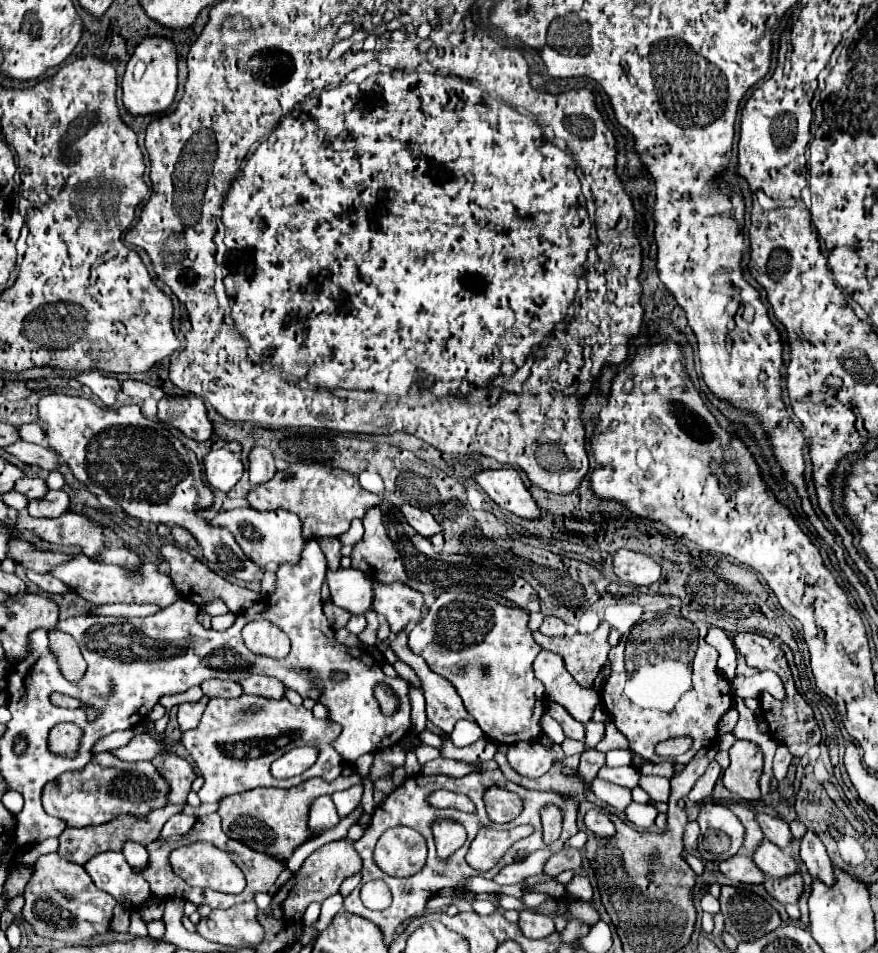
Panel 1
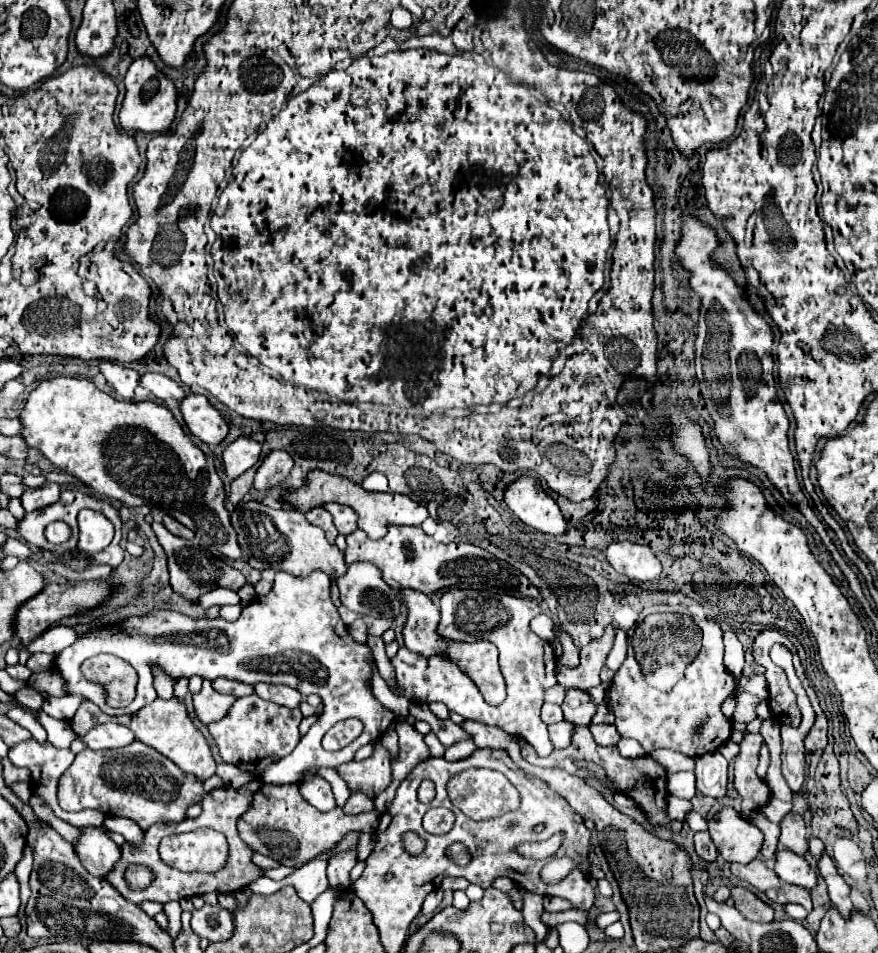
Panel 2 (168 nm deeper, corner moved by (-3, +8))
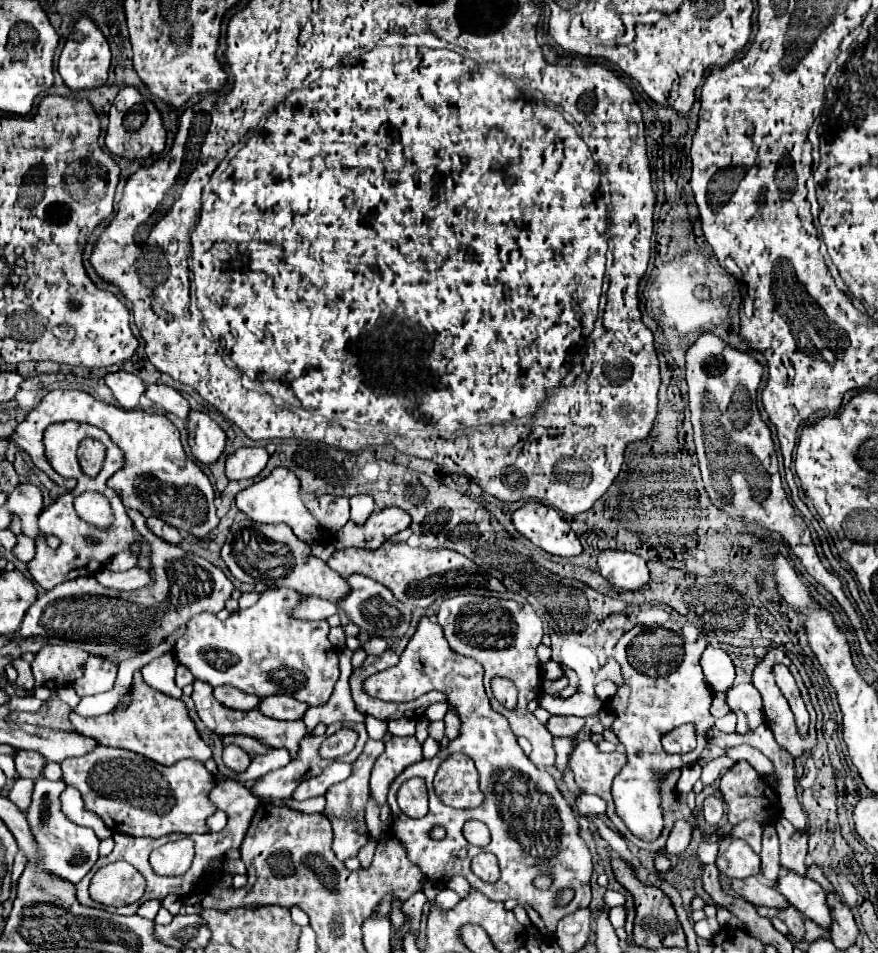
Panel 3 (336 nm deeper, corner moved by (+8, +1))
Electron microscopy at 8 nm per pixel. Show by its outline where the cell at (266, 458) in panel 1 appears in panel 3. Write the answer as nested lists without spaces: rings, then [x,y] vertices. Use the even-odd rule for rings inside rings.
[[[276,468],[268,478],[242,490],[236,496],[236,506],[240,512],[248,514],[248,518],[256,524],[288,524],[292,528],[292,532],[308,546],[320,544],[326,536],[326,534],[320,534],[320,524],[308,512],[308,508],[304,506],[304,502],[300,498],[300,480],[296,478],[296,474],[292,474],[286,468]]]

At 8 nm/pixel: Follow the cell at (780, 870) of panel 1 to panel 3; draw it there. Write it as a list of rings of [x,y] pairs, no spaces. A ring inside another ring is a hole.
[[[784,872],[780,876],[780,882],[776,884],[776,890],[814,924],[818,924],[824,930],[830,930],[832,926],[830,906],[826,902],[826,892],[822,890],[820,884],[806,876]]]

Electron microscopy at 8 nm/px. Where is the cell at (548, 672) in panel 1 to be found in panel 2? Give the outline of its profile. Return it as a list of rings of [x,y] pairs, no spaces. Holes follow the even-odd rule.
[[[569,689],[561,709],[565,713],[565,721],[577,723],[577,725],[589,725],[591,717],[597,711],[597,705],[593,703],[593,699],[589,697],[587,691],[583,691],[583,689]]]

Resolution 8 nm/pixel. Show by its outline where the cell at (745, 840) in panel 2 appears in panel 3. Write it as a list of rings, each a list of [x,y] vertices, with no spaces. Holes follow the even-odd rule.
[[[724,838],[716,866],[728,878],[748,878],[760,872],[760,856],[744,842],[736,838]]]

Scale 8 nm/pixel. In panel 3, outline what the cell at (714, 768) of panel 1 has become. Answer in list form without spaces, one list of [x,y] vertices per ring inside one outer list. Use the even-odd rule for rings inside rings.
[[[706,796],[702,808],[704,808],[704,820],[706,820],[706,824],[708,826],[718,826],[720,820],[722,820],[722,816],[724,816],[724,804],[722,804],[722,800],[718,800],[716,796]]]

